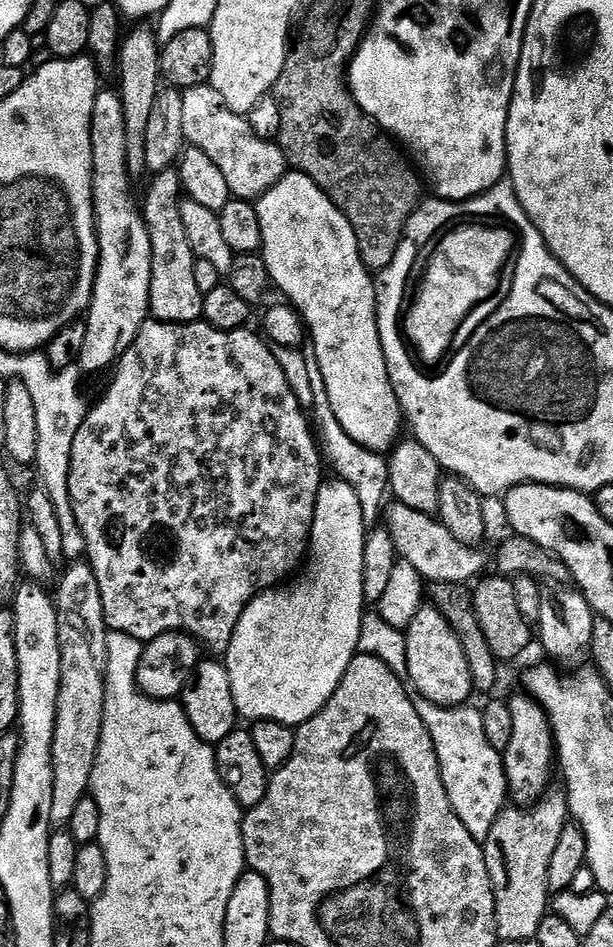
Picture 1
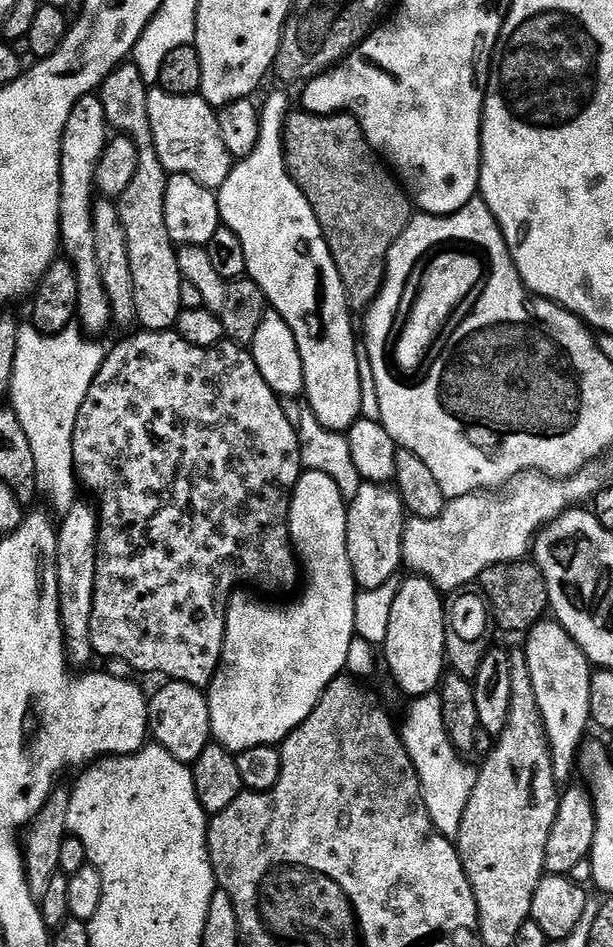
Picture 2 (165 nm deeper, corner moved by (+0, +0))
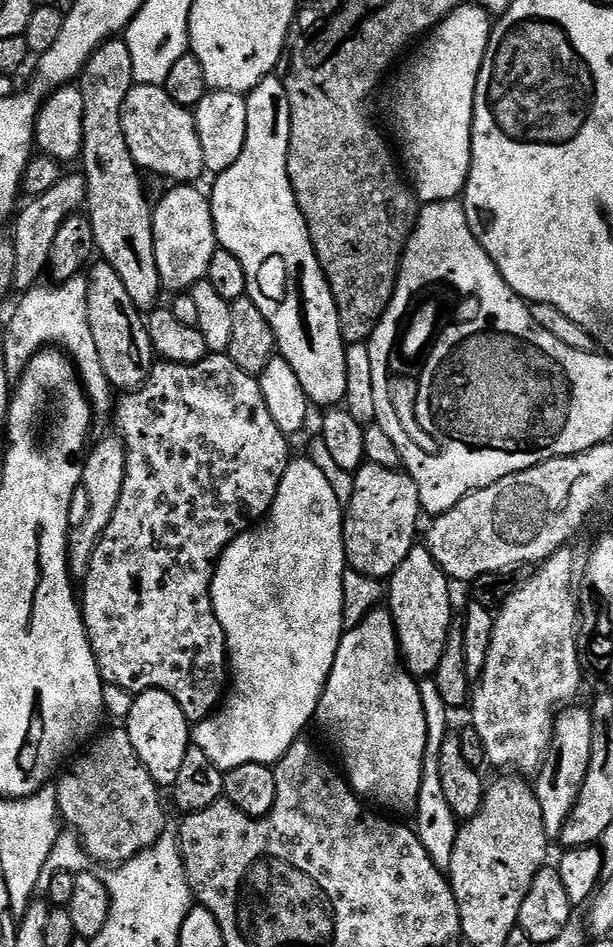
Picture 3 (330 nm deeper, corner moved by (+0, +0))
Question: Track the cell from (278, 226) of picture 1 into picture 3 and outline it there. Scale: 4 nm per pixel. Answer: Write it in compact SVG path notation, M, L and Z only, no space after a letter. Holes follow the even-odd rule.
M279 75L267 76L262 83L246 96L246 142L238 162L215 177L216 185L210 191L213 226L219 247L238 258L245 271L245 286L250 299L262 314L276 335L279 355L290 364L298 376L301 389L309 401L316 404L336 406L348 392L348 356L340 327L338 310L334 306L332 288L320 269L308 223L300 212L294 190L288 177L288 143L290 142L290 98Z

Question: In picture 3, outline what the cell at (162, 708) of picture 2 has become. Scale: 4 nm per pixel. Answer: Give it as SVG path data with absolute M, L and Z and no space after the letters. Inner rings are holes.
M157 688L141 692L133 699L126 721L126 731L130 734L130 742L134 742L134 750L142 766L146 766L150 778L158 786L175 784L178 769L182 767L186 750L190 747L190 721L186 718L182 706L178 706L178 702L174 702L170 694Z

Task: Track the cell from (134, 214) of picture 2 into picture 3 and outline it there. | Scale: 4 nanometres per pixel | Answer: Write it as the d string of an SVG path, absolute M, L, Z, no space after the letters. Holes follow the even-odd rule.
M113 38L97 46L93 54L84 63L84 69L78 77L78 87L82 94L84 117L82 118L82 150L80 160L84 169L82 175L88 188L86 197L86 215L93 227L95 251L102 254L103 263L111 264L122 278L122 286L130 293L130 302L141 310L152 310L157 307L162 287L155 261L154 230L152 229L153 205L148 205L144 197L144 184L140 181L141 169L136 167L134 158L126 146L126 134L122 134L122 106L126 94L134 87L132 63L127 39Z

